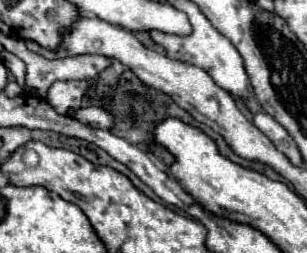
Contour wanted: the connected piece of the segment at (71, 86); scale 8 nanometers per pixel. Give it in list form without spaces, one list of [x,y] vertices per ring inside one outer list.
[[[69,80],[69,82],[53,82],[47,90],[47,102],[53,106],[57,114],[67,114],[67,108],[81,108],[83,96],[89,92],[87,80]]]

